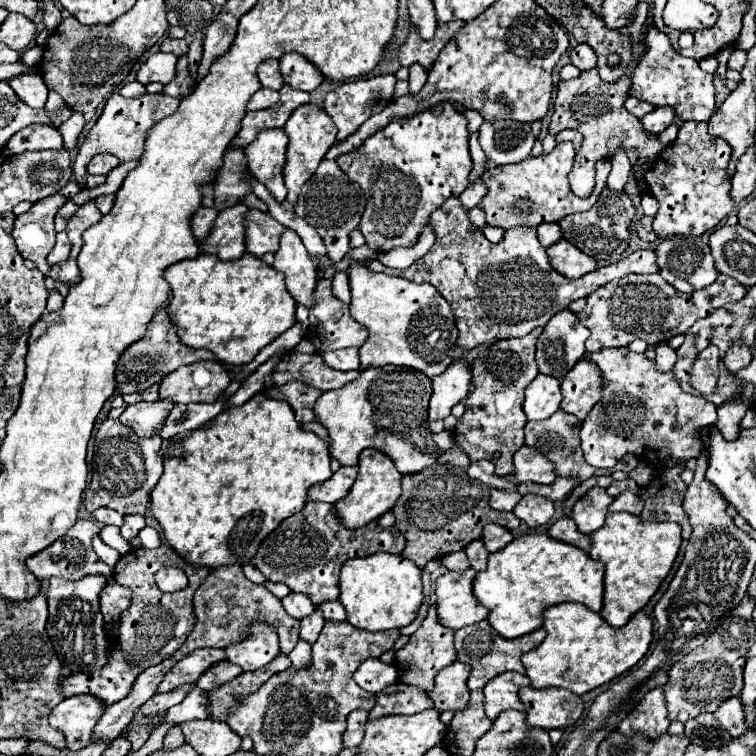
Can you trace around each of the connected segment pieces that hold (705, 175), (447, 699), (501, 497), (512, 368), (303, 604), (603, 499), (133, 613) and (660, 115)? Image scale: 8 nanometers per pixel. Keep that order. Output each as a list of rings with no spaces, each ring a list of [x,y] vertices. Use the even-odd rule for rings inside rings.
[[[685,121],[673,145],[665,147],[653,161],[645,175],[649,193],[659,201],[659,211],[653,221],[653,231],[659,239],[675,235],[699,237],[715,229],[735,207],[729,197],[727,163],[731,159],[731,147],[723,139],[715,139],[707,131],[707,123]]]
[[[451,663],[435,677],[435,687],[429,691],[429,697],[435,701],[437,711],[463,711],[469,703],[467,677],[471,669],[467,663]]]
[[[491,489],[491,507],[497,511],[513,511],[513,507],[519,503],[521,495],[517,491],[499,491],[499,489]]]
[[[531,331],[519,339],[507,339],[493,343],[491,347],[483,349],[479,357],[471,363],[473,383],[471,393],[467,395],[467,411],[457,421],[453,437],[455,441],[467,451],[471,461],[487,459],[495,463],[495,473],[505,477],[513,471],[513,455],[515,451],[525,445],[523,427],[527,417],[523,413],[523,391],[525,387],[539,375],[535,363],[535,345],[541,331]]]
[[[289,593],[283,599],[283,607],[295,619],[303,619],[315,611],[315,605],[311,603],[311,599],[307,599],[307,595],[303,595],[303,593]]]
[[[593,487],[585,497],[581,497],[571,513],[571,519],[577,521],[579,531],[583,533],[593,533],[599,527],[603,527],[605,523],[605,515],[607,515],[607,507],[611,505],[613,497],[601,489],[601,487]]]
[[[161,545],[157,549],[131,549],[127,555],[119,559],[115,565],[115,581],[133,589],[133,603],[131,607],[123,613],[121,627],[119,627],[119,643],[121,649],[127,651],[127,659],[131,663],[137,663],[141,669],[159,665],[163,659],[171,657],[189,637],[191,629],[195,627],[195,613],[193,613],[193,593],[197,587],[205,581],[209,571],[205,567],[191,567],[187,565],[169,545]],[[163,565],[175,565],[183,569],[189,577],[189,585],[177,593],[163,593],[153,581],[153,575],[163,567]]]
[[[657,107],[649,115],[645,115],[641,121],[649,133],[661,133],[673,123],[673,119],[675,119],[675,111],[671,111],[671,107]]]

